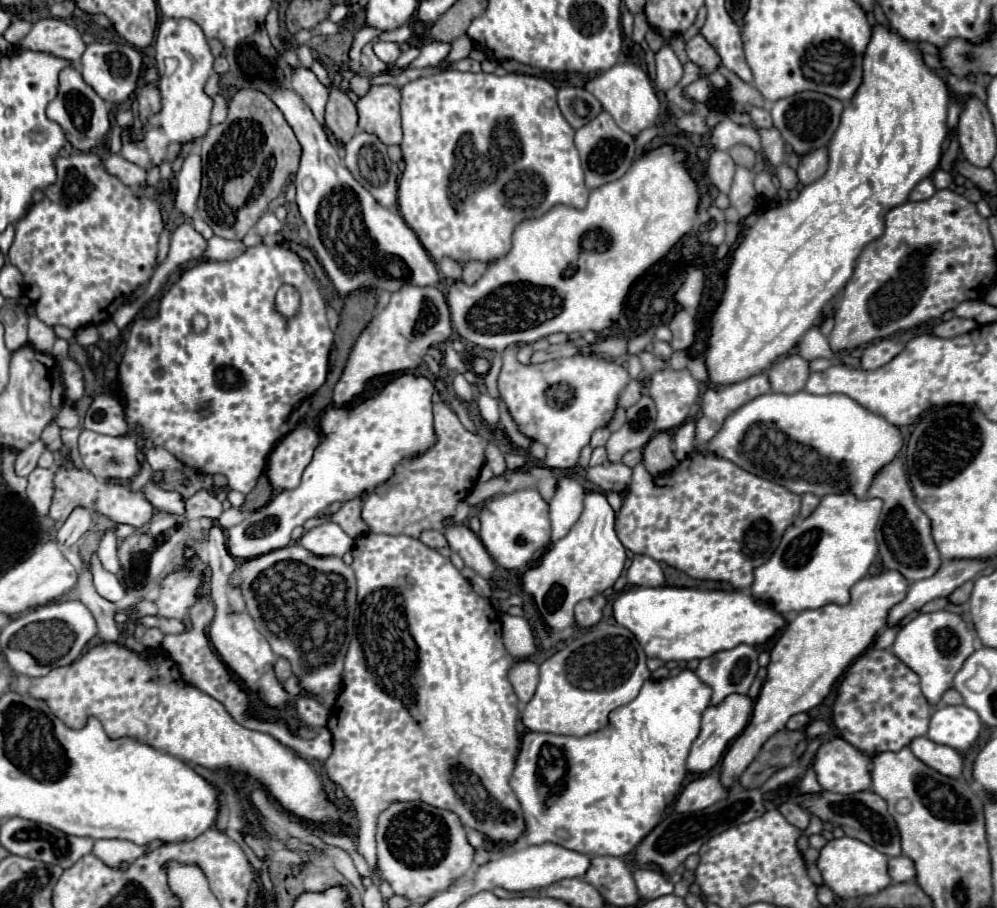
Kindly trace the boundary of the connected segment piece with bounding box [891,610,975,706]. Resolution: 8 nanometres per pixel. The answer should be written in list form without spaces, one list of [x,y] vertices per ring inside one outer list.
[[[941,610],[931,614],[919,614],[911,622],[907,622],[891,646],[891,652],[909,666],[921,678],[921,690],[931,706],[941,702],[945,690],[953,688],[953,678],[961,670],[963,662],[975,652],[975,636],[967,628],[965,620],[959,614]]]

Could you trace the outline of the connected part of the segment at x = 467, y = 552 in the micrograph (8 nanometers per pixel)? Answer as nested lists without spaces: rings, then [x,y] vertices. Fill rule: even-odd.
[[[449,522],[445,526],[443,534],[447,536],[451,550],[463,558],[465,566],[473,568],[485,580],[491,580],[491,576],[495,572],[495,562],[489,556],[489,552],[485,550],[485,546],[477,534],[473,534],[467,526],[455,526],[453,522]]]

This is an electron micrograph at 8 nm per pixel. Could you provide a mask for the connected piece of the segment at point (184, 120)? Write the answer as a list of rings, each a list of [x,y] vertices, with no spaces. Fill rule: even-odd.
[[[167,18],[157,28],[155,38],[155,50],[157,50],[157,68],[161,78],[161,112],[155,114],[147,124],[145,140],[139,142],[135,136],[129,136],[123,132],[123,150],[121,156],[131,160],[133,164],[139,164],[141,168],[149,170],[153,164],[161,164],[165,158],[175,160],[181,144],[189,140],[201,140],[209,130],[209,114],[211,114],[211,98],[203,92],[205,82],[209,80],[209,74],[213,70],[213,54],[207,46],[203,30],[189,18]],[[165,58],[175,58],[177,68],[171,76],[165,76]]]

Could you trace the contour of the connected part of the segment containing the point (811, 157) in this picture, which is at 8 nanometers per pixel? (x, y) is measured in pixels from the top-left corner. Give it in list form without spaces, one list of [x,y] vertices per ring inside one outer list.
[[[817,148],[817,150],[801,156],[801,162],[797,168],[799,182],[807,186],[809,182],[815,182],[817,178],[821,178],[827,170],[827,162],[829,162],[827,148]]]

